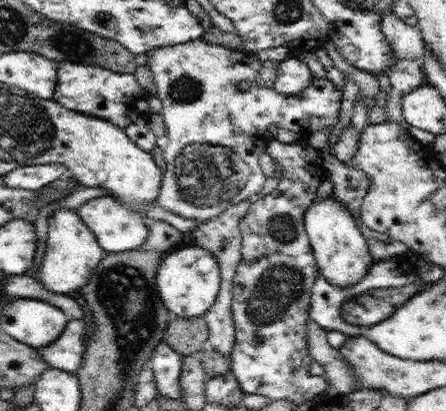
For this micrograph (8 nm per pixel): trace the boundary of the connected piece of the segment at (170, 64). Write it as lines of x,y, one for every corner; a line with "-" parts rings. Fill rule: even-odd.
200,37
186,43
154,48
148,53
148,64
158,90
156,97
163,105
161,113
166,127
163,158
167,168
157,201
166,211
186,219
212,219
228,207
260,192
266,183
266,177
258,164
258,157
266,152
273,139
269,133
269,125
309,136
319,129
330,132
338,121
343,91
338,91
328,78
314,76
303,93
282,96
273,88
261,85
261,62
254,52
246,49
233,50
223,45
211,45
-
241,81
254,81
255,84
247,91
241,91

